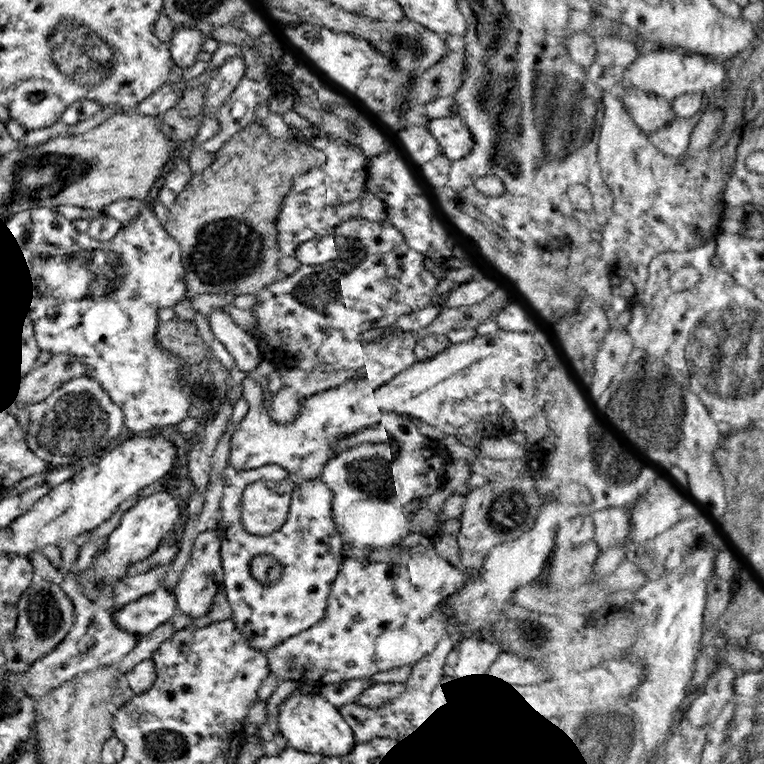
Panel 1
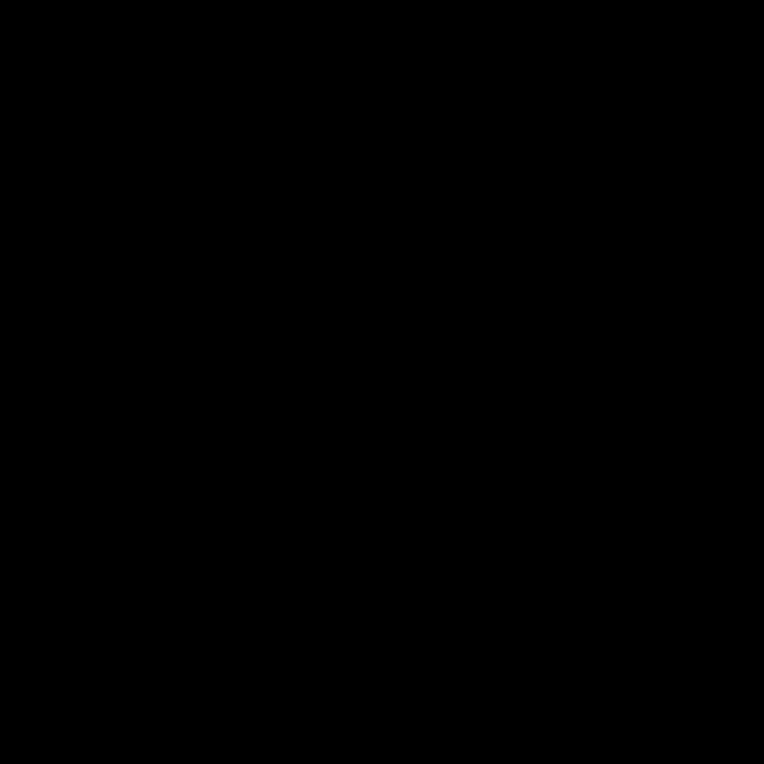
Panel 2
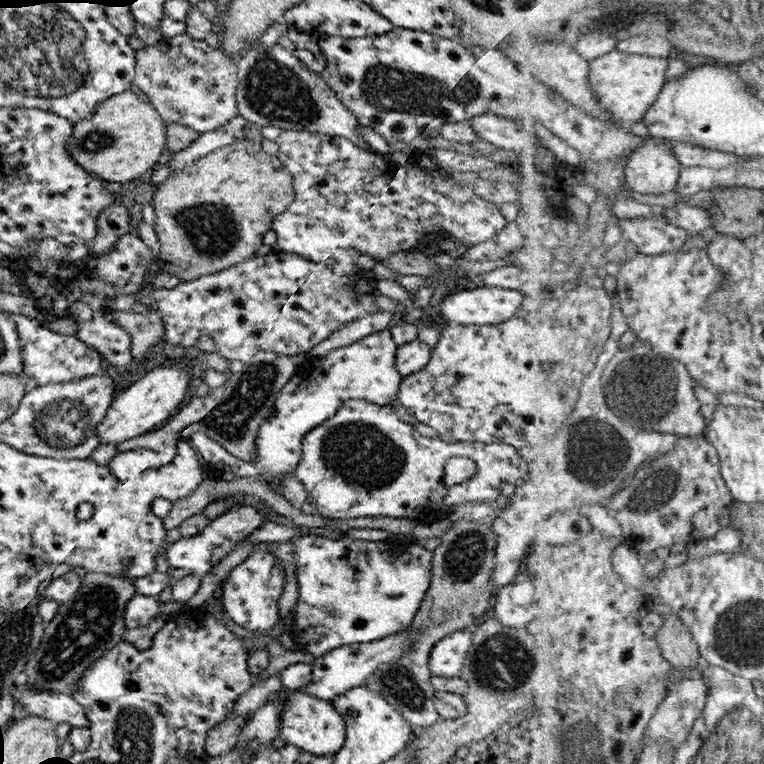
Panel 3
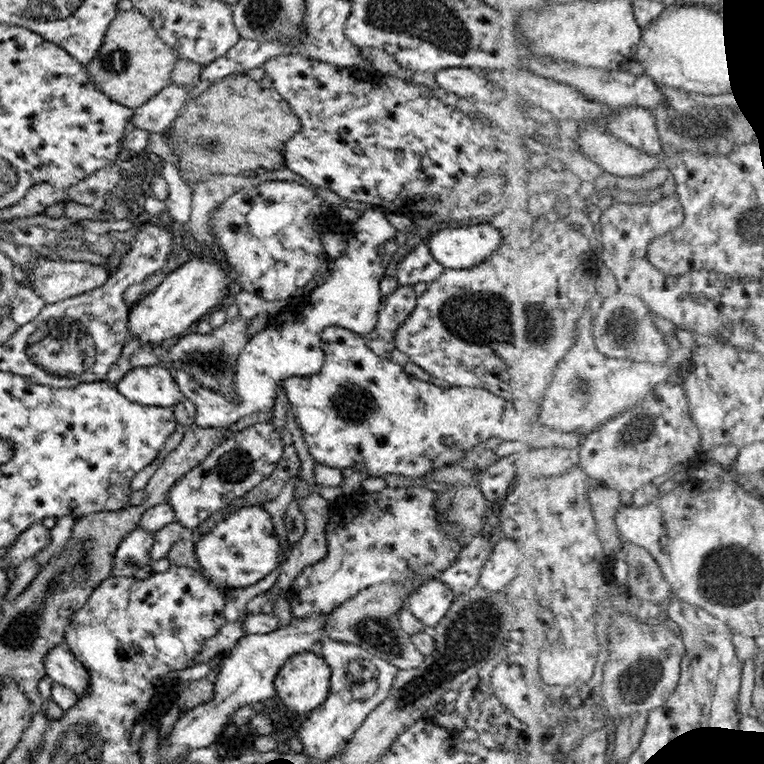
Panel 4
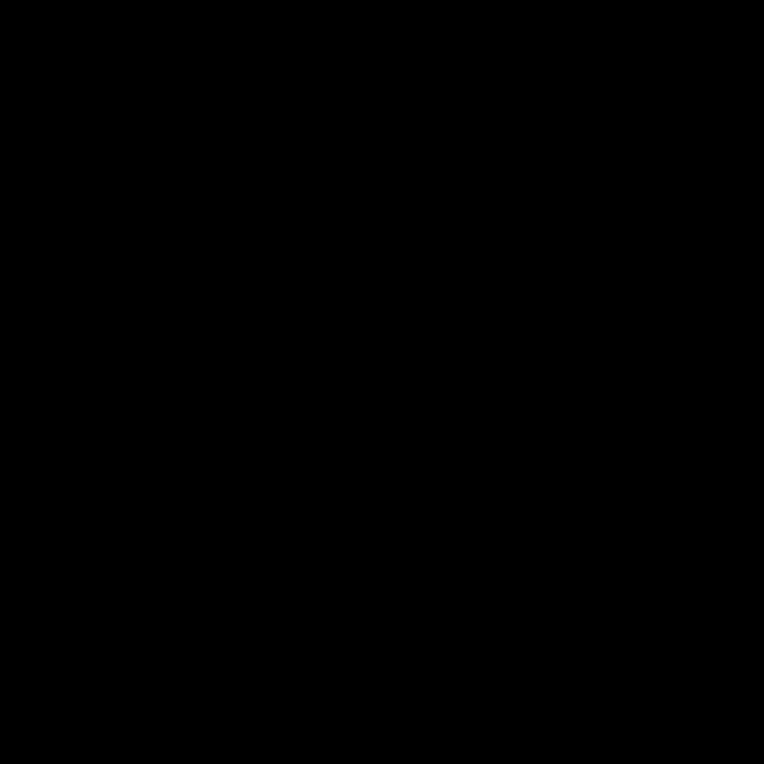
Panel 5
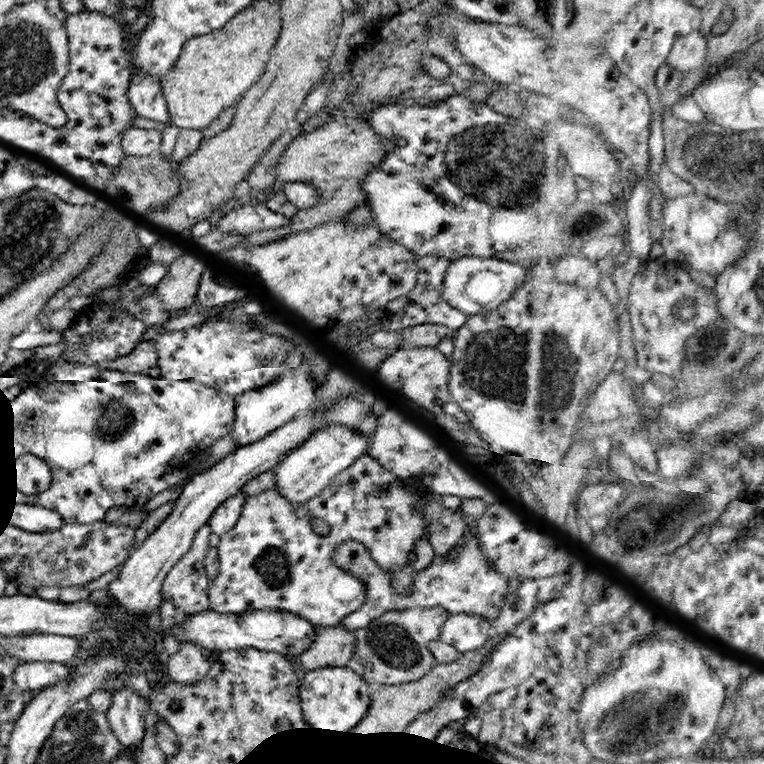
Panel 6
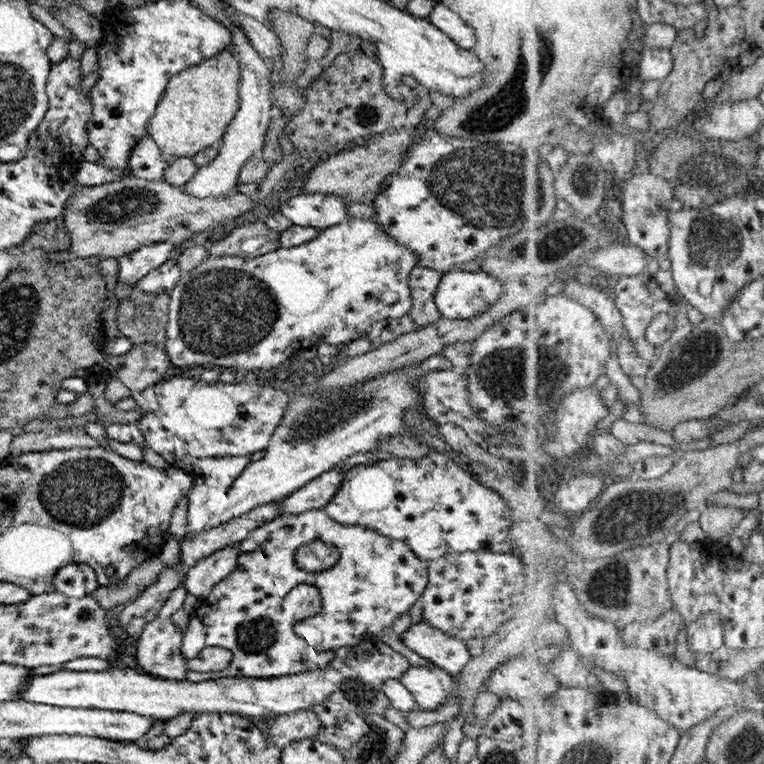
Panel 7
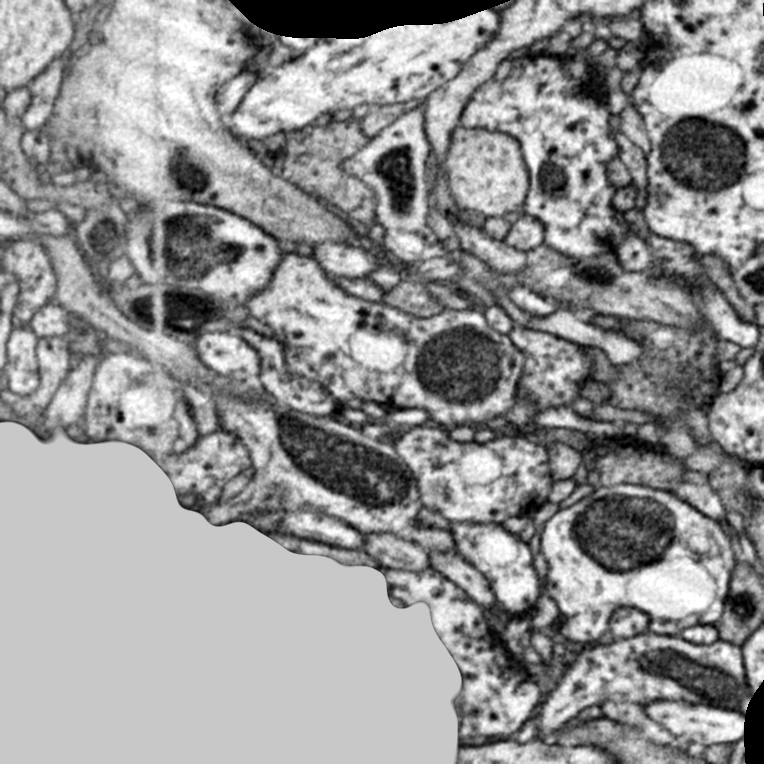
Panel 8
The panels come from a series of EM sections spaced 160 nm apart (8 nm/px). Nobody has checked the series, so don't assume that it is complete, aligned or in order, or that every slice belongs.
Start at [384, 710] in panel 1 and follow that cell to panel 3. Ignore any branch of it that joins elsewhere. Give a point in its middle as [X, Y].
[375, 732]

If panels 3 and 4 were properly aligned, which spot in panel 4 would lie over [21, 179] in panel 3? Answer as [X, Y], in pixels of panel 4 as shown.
[17, 107]

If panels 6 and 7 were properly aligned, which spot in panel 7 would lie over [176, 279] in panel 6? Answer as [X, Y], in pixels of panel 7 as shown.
[146, 344]

